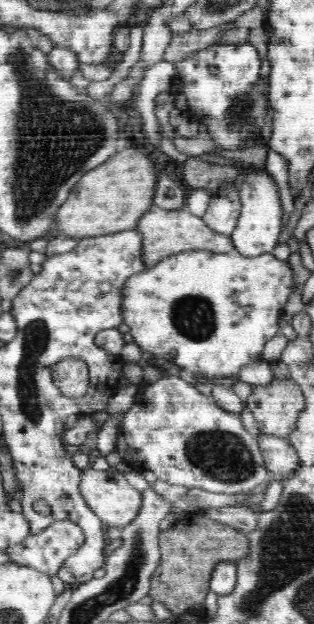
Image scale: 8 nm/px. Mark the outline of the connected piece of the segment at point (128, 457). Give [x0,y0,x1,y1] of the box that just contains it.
[115,369,270,494]

